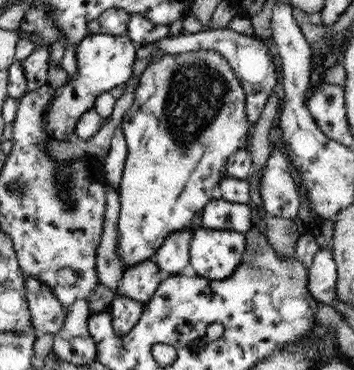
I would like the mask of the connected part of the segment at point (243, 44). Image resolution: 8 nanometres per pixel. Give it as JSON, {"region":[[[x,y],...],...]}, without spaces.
{"region":[[[209,29],[208,31],[200,31],[193,34],[180,36],[170,36],[149,43],[156,47],[155,51],[162,51],[162,55],[176,55],[178,53],[188,53],[196,50],[216,51],[224,56],[224,59],[231,64],[236,79],[240,80],[244,94],[246,94],[246,112],[247,119],[251,123],[253,129],[256,122],[261,117],[266,101],[270,97],[270,93],[276,86],[280,69],[278,68],[278,60],[276,54],[262,39],[254,36],[242,35],[230,29]]]}

